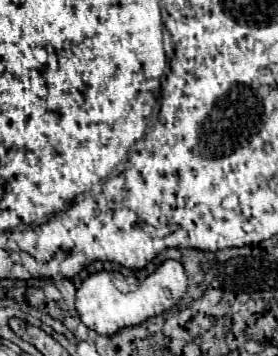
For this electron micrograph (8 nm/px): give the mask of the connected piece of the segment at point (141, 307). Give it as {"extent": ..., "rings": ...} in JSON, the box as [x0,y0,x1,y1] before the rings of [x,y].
{"extent":[77,261,187,337],"rings":[[[165,261],[147,279],[129,281],[129,283],[137,283],[137,289],[131,291],[131,293],[121,293],[113,285],[113,277],[111,277],[109,271],[89,275],[77,291],[77,313],[79,313],[81,321],[89,329],[93,329],[95,333],[111,337],[125,327],[135,327],[135,325],[147,321],[149,317],[155,317],[155,315],[161,315],[161,313],[169,311],[171,307],[177,305],[177,301],[187,291],[187,275],[185,275],[183,265],[179,261]]]}

